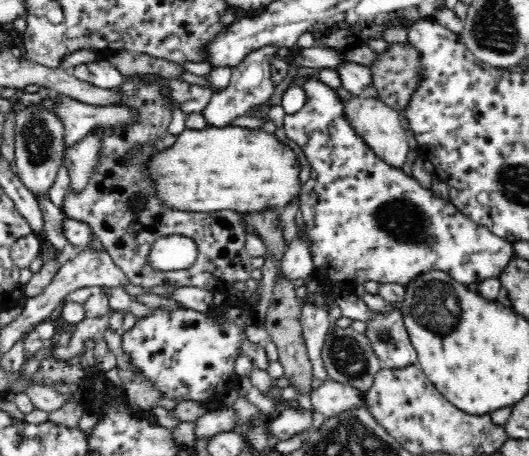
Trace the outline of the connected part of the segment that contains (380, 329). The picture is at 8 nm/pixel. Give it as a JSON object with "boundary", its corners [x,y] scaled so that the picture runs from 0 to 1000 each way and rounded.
{"boundary":[[[747,664],[749,678],[733,691],[709,691],[694,706],[692,732],[701,759],[718,789],[720,809],[754,809],[788,794],[788,774],[777,754],[775,741],[767,730],[760,708],[758,686],[752,682],[756,664]]]}

